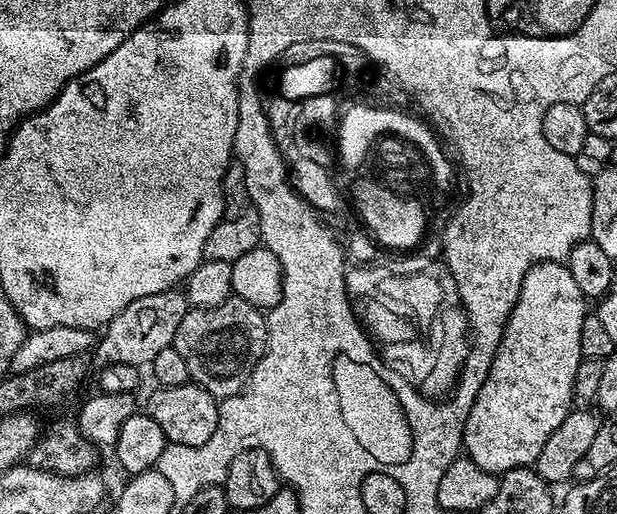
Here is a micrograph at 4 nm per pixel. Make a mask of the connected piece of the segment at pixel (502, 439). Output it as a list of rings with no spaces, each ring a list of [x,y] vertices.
[[[538,262],[527,272],[491,372],[471,404],[465,425],[464,453],[487,472],[500,476],[516,466],[532,467],[547,444],[547,436],[574,409],[573,385],[575,368],[582,360],[579,336],[587,313],[585,305],[585,294],[579,292],[568,265]]]

